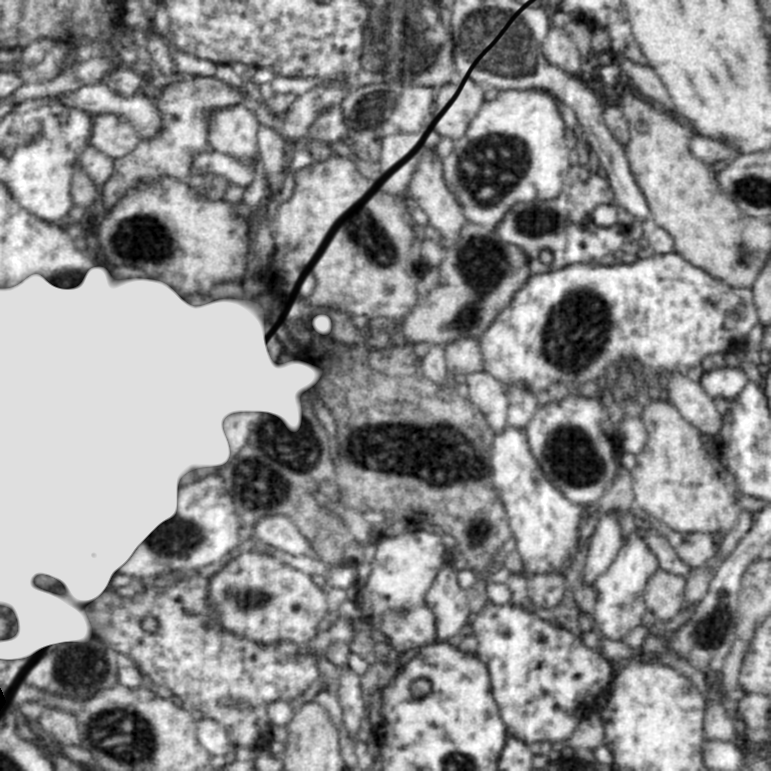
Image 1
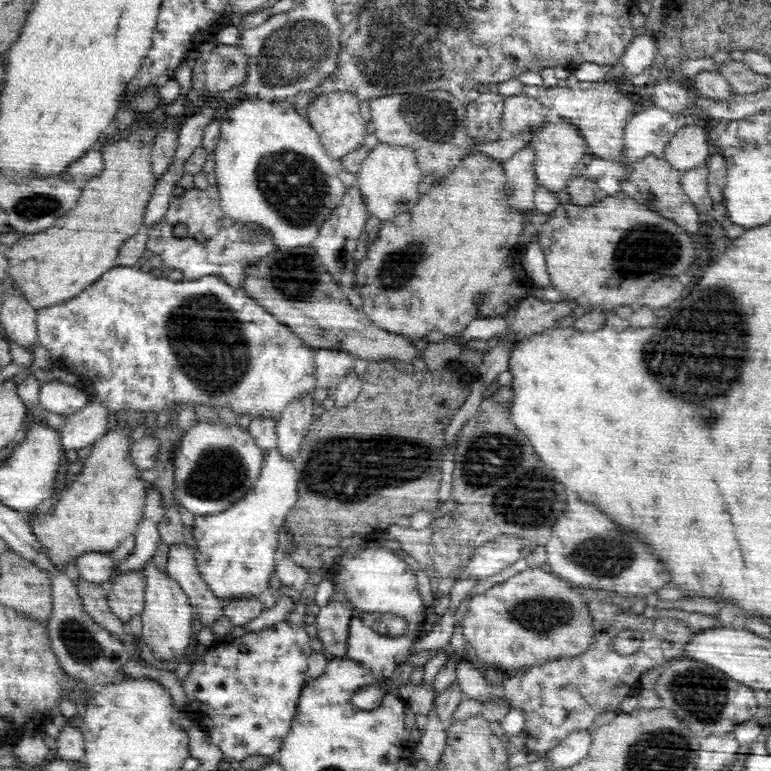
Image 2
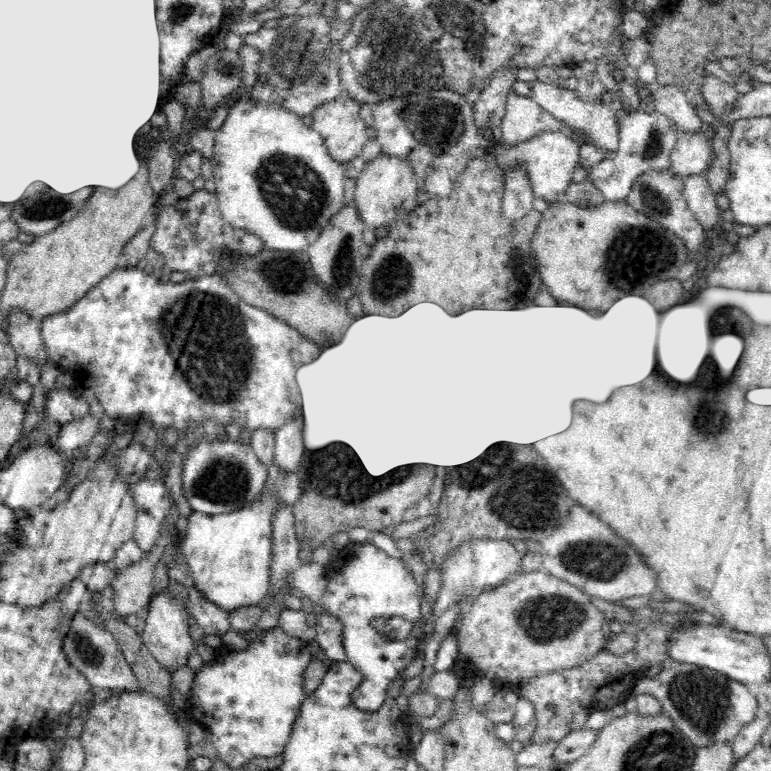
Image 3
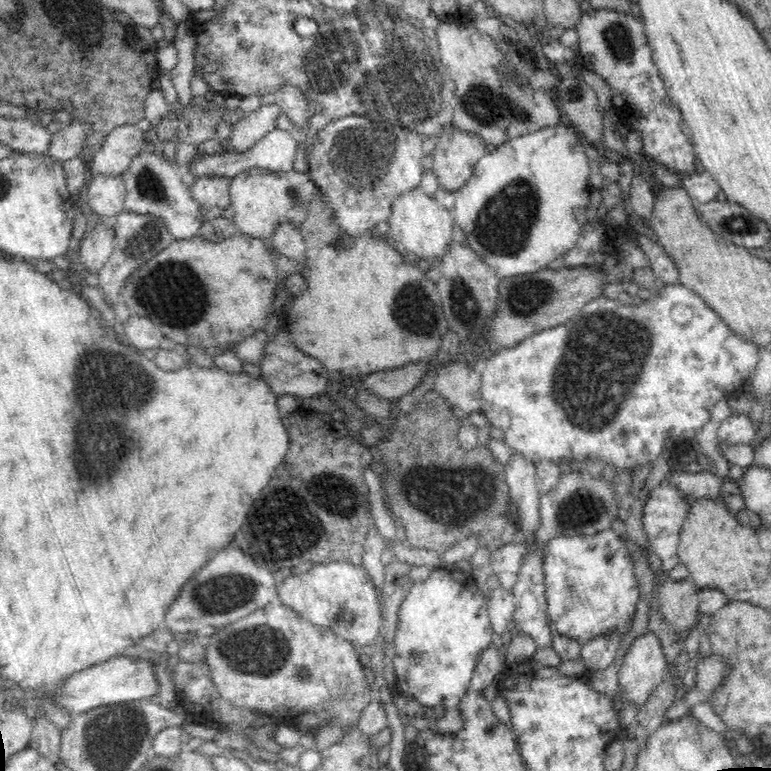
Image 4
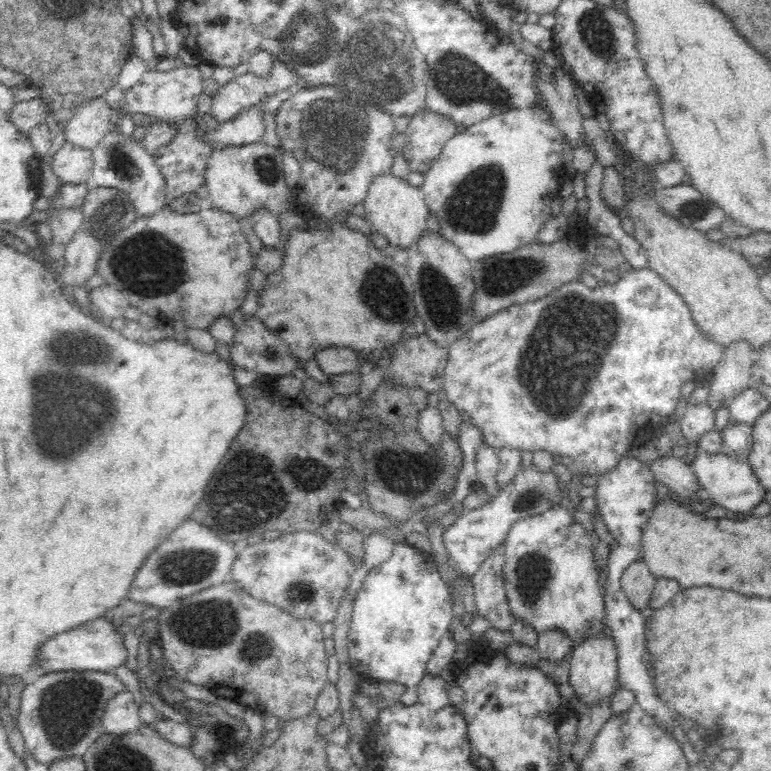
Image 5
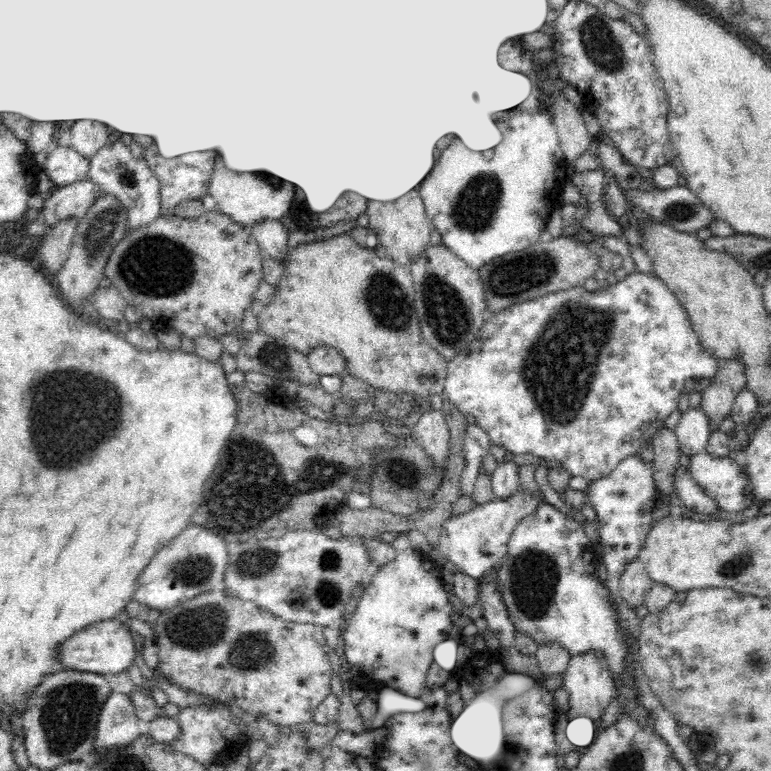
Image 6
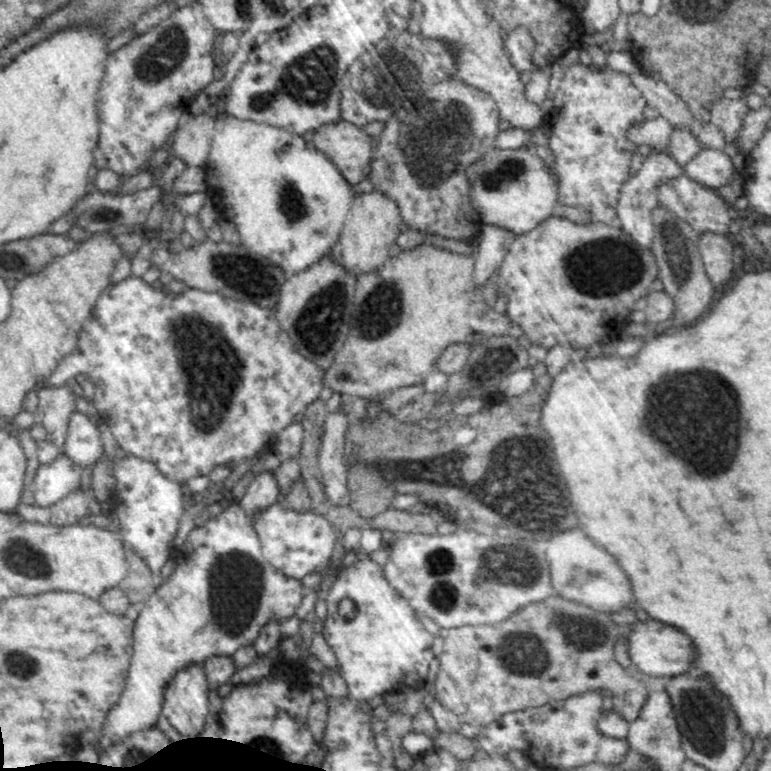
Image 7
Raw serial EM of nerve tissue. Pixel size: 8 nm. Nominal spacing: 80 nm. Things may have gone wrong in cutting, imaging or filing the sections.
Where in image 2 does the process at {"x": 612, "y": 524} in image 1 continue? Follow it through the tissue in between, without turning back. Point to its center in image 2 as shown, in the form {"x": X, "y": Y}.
{"x": 181, "y": 567}

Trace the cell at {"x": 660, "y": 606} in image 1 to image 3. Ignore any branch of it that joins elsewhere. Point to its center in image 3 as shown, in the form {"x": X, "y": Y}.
{"x": 132, "y": 590}

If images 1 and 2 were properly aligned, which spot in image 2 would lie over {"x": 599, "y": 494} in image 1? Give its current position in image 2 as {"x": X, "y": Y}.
{"x": 188, "y": 505}

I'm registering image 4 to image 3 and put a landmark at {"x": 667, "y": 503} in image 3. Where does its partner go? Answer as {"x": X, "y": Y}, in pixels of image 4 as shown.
{"x": 142, "y": 536}

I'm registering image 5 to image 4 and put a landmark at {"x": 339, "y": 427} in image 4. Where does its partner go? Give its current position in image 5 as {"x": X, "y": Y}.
{"x": 303, "y": 400}

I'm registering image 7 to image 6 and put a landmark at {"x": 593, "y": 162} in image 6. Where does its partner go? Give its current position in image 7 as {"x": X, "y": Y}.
{"x": 177, "y": 162}

